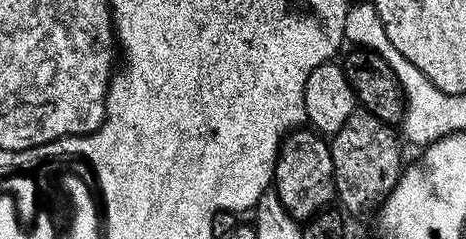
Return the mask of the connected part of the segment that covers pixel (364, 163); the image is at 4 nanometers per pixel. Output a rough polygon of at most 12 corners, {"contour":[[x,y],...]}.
{"contour":[[354,108],[328,139],[336,201],[376,211],[396,188],[403,138]]}

